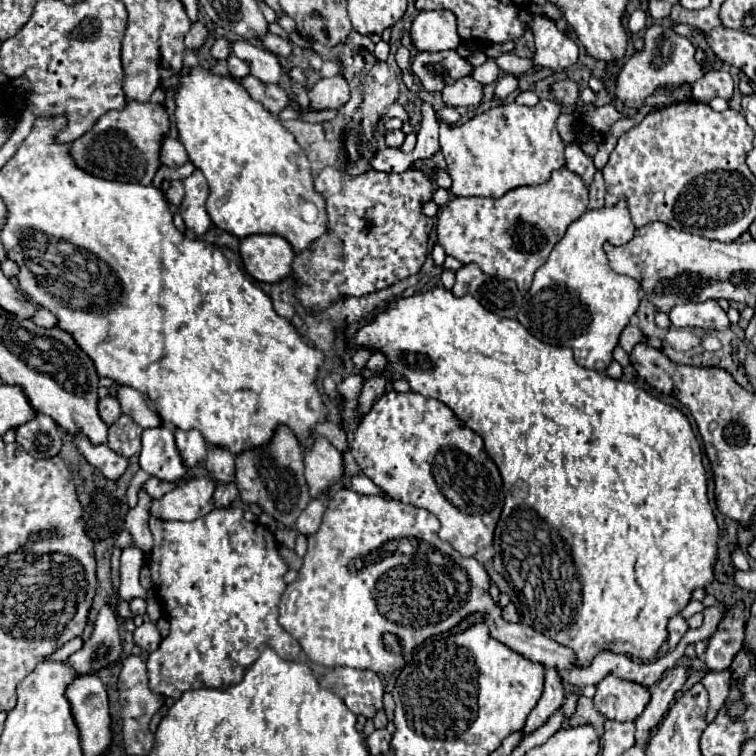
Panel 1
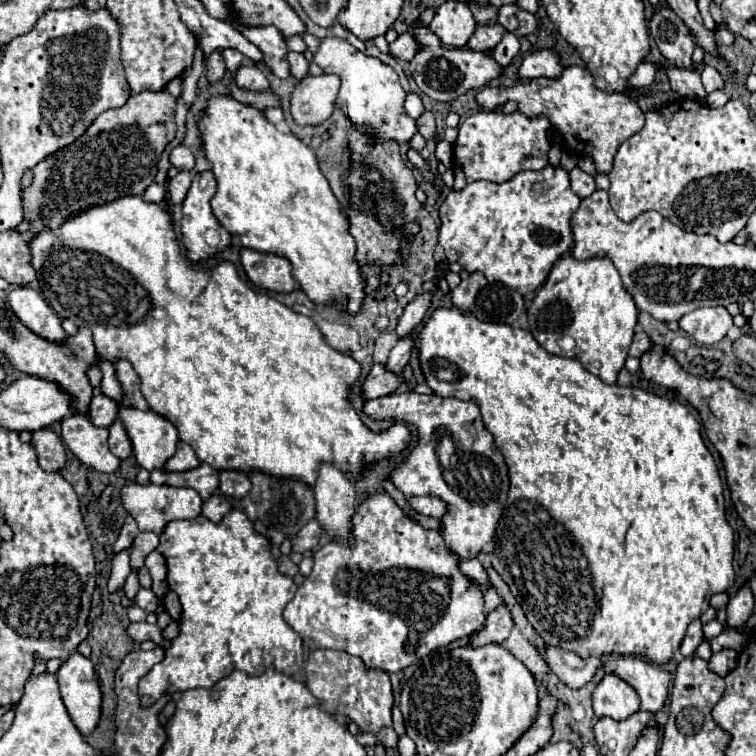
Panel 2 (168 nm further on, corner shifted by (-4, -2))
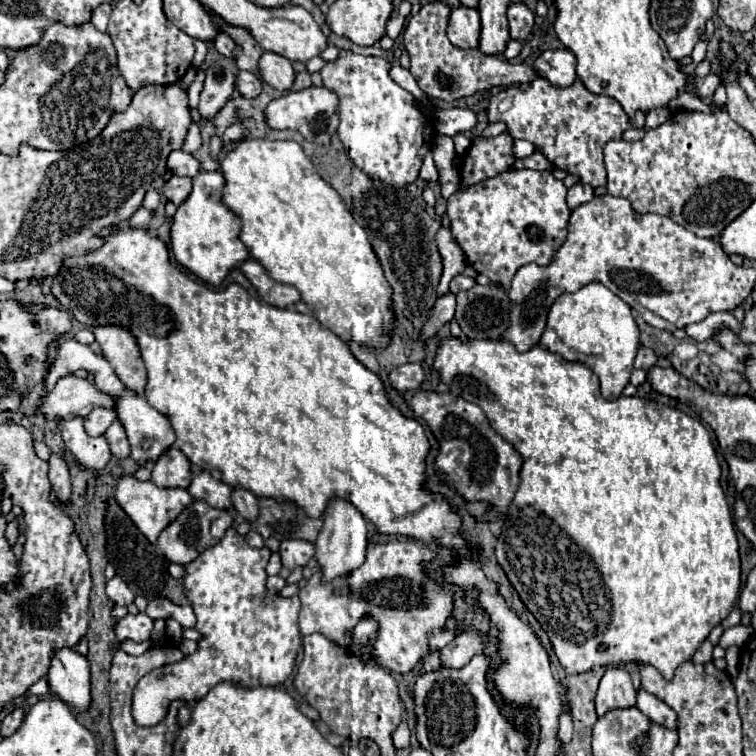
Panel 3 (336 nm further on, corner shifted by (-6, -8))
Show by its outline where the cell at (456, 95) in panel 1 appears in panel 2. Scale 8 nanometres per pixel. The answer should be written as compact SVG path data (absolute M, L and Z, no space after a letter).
M570 66L558 78L534 78L530 84L520 84L514 88L498 88L498 86L484 86L476 94L476 102L484 110L494 110L508 100L518 102L518 110L526 116L546 114L560 130L566 140L570 152L576 154L592 154L596 170L608 174L612 170L612 160L622 142L642 130L644 126L644 112L624 94L604 94L594 88L592 74L586 68Z

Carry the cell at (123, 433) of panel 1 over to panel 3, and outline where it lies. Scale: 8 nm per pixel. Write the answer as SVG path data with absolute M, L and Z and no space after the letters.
M114 420L108 428L108 432L104 432L104 438L108 440L108 446L110 446L110 452L118 458L128 458L130 456L130 444L128 444L128 436L124 432L124 426Z

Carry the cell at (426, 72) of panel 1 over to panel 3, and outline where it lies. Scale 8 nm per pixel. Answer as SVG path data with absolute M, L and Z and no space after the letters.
M446 2L424 4L418 14L410 16L404 30L404 48L408 50L412 62L410 72L428 96L452 102L464 96L472 96L478 90L488 90L492 86L524 84L538 78L538 72L528 64L508 64L506 60L498 56L486 56L480 50L456 48L446 36L450 12L452 6Z

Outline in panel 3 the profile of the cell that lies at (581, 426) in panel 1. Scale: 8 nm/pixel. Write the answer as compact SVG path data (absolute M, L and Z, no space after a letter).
M446 338L442 340L440 348L438 348L438 356L436 356L436 364L434 364L438 370L440 370L440 376L442 376L442 382L450 386L450 392L460 396L462 392L462 398L468 400L468 402L474 402L478 404L484 412L486 412L486 418L490 420L490 426L504 438L508 440L518 452L520 456L524 458L524 466L522 466L522 472L520 472L520 488L508 508L508 516L504 520L504 526L502 526L502 534L498 536L498 544L496 544L496 558L500 562L500 566L506 570L506 576L508 580L512 582L512 586L518 590L522 602L526 604L526 608L538 618L538 622L542 624L542 628L546 630L546 634L550 636L552 640L552 646L554 646L554 652L562 664L562 668L568 672L568 674L580 674L580 672L588 672L592 666L614 666L614 664L628 664L628 662L636 662L636 664L652 664L654 668L658 668L658 672L666 678L666 680L672 680L674 676L674 670L690 660L696 652L696 648L700 648L700 644L708 638L710 630L714 626L718 626L728 614L730 610L734 608L736 600L738 600L738 594L740 594L740 554L738 554L738 540L736 540L736 530L734 530L734 524L732 524L732 516L730 516L730 508L726 506L726 498L724 498L724 492L720 488L720 464L718 464L718 458L716 458L716 452L714 452L714 446L710 442L710 434L708 430L704 428L704 424L696 418L690 418L688 414L676 410L676 408L670 408L670 406L662 406L654 400L648 400L648 398L628 398L628 396L620 396L618 400L602 400L602 394L600 394L600 388L598 388L598 376L584 364L580 362L568 362L564 360L562 356L558 354L552 354L548 350L544 350L542 346L536 346L528 352L516 352L516 348L510 344L510 342L490 342L490 340L468 340L468 342L460 342L458 338Z

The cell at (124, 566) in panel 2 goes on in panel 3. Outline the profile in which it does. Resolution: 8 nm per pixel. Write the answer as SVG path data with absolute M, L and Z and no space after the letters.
M114 576L112 580L106 582L106 594L114 604L120 604L120 606L128 606L134 602L134 594L130 592L130 588L124 584L120 576Z

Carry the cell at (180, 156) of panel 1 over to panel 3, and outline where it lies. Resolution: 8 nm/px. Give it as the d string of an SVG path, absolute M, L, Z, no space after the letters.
M174 150L168 156L168 170L176 176L190 176L192 178L200 172L200 162L184 150Z

